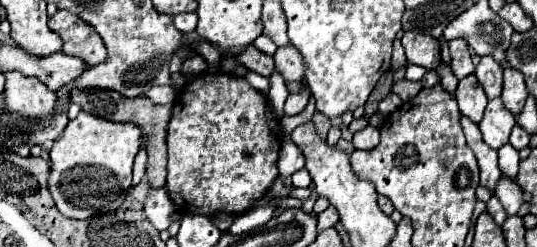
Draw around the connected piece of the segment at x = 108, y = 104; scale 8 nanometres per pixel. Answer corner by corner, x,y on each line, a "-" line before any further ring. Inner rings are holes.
73,89
71,93
71,101
77,103
83,111
99,115
107,121
121,121
121,123
135,123
141,127
141,131
149,137
147,139
147,177
149,183
153,187
163,187
165,183
165,165
167,165
167,147
165,147
165,135
167,135
167,123
171,117
171,105
155,105
151,103
151,99
147,99
145,95
137,97
137,99
127,99
115,91
109,89

